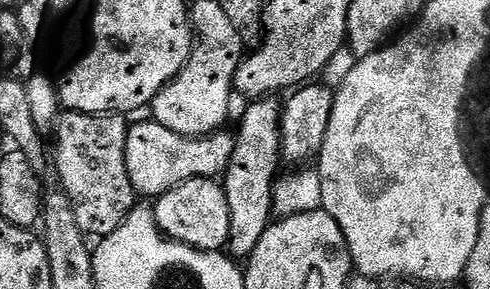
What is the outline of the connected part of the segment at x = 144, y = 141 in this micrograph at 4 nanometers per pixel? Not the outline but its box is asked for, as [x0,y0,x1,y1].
[127,120,236,198]

